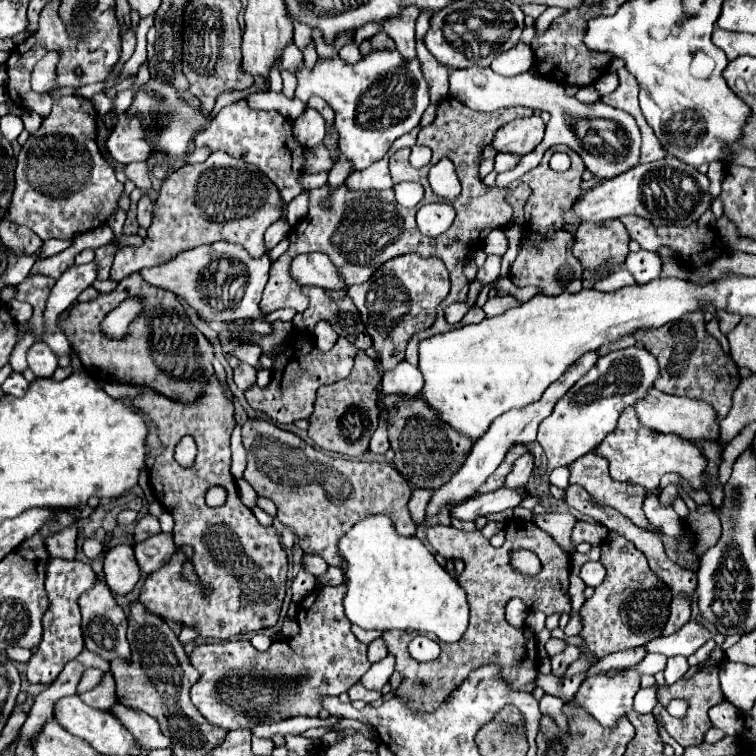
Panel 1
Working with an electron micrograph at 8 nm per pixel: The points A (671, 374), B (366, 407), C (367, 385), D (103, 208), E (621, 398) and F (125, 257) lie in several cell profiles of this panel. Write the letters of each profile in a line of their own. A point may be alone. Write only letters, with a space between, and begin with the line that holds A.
A
B C
D
E
F

